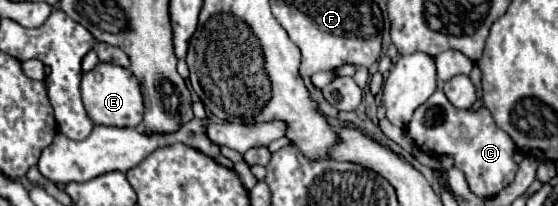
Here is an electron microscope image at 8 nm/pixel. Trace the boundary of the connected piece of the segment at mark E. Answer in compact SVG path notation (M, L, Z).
M99 63L93 71L83 75L81 99L87 115L95 125L111 127L137 127L143 121L143 97L135 75L113 63Z

